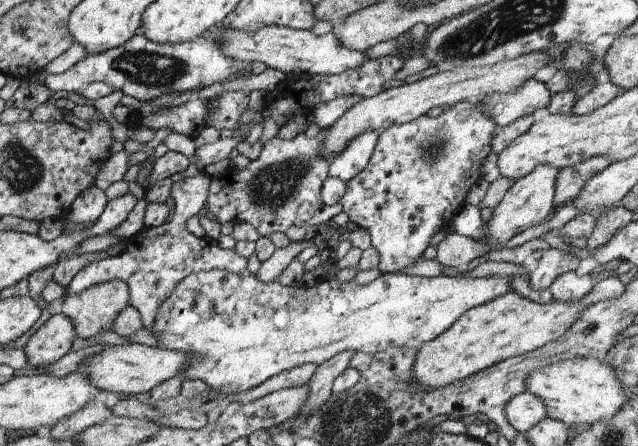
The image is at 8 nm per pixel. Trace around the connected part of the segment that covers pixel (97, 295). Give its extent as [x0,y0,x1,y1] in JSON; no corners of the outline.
[61,280,128,339]

